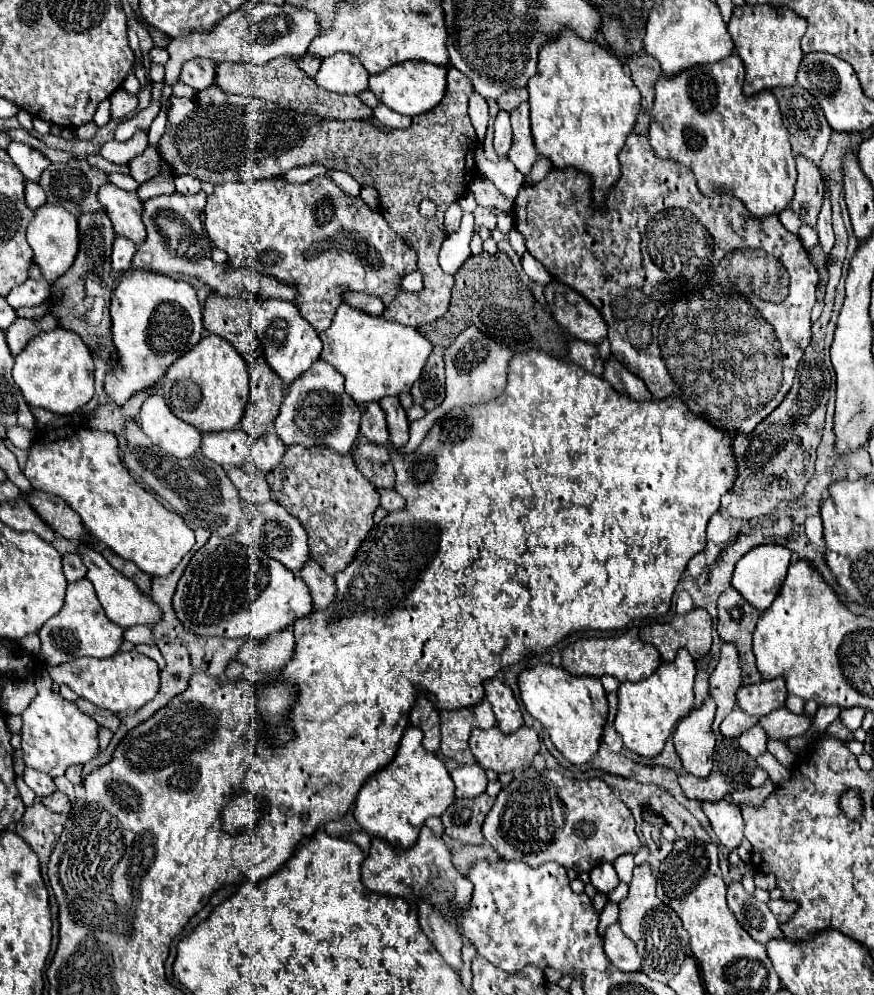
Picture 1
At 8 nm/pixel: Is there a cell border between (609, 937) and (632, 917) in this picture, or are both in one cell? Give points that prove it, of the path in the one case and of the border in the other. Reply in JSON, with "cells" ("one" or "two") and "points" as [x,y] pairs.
{"cells":"two","points":[[617,923],[620,925],[622,932],[636,944],[641,958],[641,971]]}

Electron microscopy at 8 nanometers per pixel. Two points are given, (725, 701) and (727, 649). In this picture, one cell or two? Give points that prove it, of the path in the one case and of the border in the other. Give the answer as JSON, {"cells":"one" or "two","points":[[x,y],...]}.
{"cells":"one","points":[[733,675]]}

